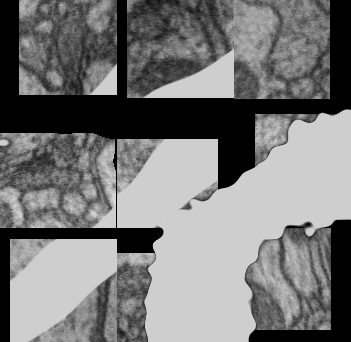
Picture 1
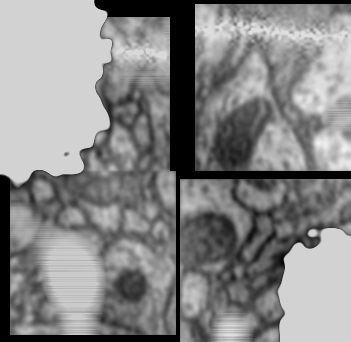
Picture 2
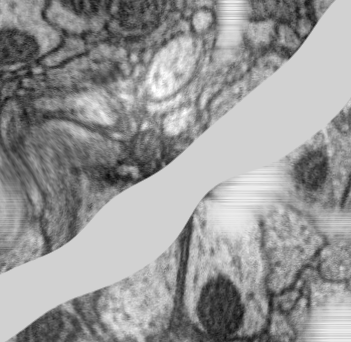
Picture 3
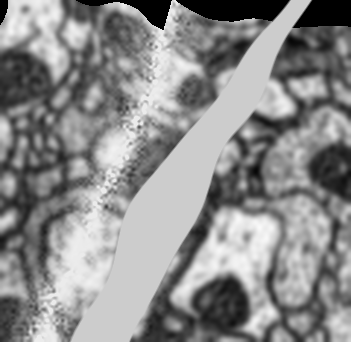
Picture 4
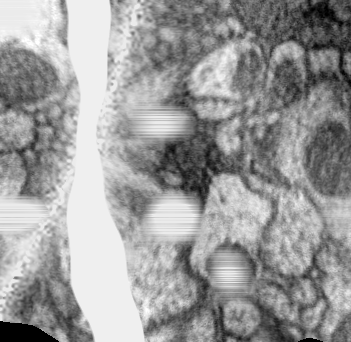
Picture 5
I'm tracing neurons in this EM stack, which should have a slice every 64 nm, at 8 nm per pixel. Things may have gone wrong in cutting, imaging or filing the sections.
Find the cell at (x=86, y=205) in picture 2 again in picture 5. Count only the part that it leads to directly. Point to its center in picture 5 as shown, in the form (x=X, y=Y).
(x=326, y=61)

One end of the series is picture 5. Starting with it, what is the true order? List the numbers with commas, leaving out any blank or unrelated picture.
5, 1, 4, 3, 2

